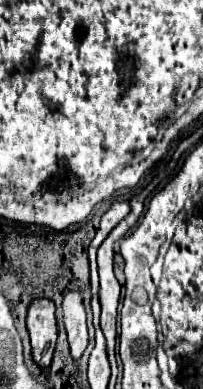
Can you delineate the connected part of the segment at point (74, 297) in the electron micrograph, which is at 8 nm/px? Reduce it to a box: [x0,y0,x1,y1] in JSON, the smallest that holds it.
[62,291,88,359]

